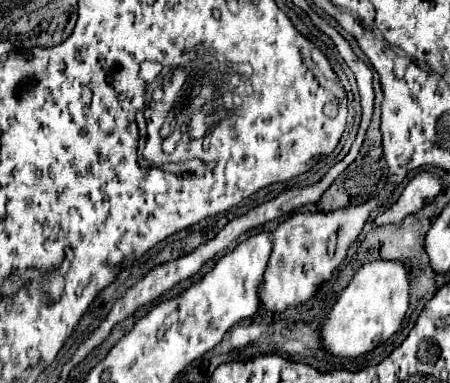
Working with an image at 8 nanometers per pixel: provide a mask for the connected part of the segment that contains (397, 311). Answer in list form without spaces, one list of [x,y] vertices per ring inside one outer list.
[[[400,261],[364,263],[320,325],[326,351],[340,357],[360,357],[398,331],[408,311],[408,275]]]

